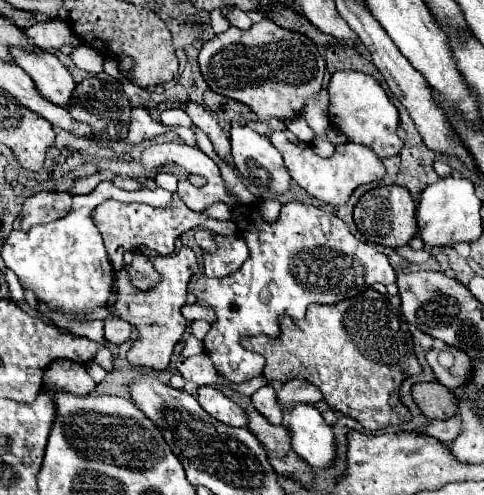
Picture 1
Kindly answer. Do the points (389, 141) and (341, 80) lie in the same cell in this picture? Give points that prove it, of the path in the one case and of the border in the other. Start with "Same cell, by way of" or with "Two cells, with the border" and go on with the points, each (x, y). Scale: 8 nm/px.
Same cell, by way of (371, 118)

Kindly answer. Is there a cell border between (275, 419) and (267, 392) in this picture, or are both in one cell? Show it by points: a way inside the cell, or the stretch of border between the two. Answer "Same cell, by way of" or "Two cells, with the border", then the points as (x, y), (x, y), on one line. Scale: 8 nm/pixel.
Same cell, by way of (269, 406)

